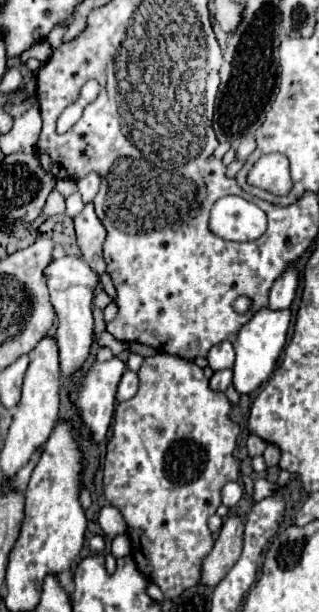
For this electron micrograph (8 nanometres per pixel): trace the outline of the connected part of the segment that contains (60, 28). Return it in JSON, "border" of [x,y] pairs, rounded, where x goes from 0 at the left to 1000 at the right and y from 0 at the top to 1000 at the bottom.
{"border":[[[179,39],[179,42],[154,52],[147,65],[160,69],[166,82],[179,82],[179,75],[191,75],[191,62],[197,62],[197,56],[204,56],[204,52],[210,52],[210,39]]]}

